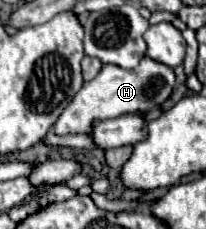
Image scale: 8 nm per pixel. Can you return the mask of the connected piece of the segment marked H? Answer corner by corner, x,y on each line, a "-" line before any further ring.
144,57
140,65
132,71
122,69
118,65
104,65
102,71
82,85
82,89
74,95
72,103
64,109
64,113
54,123
52,131
56,135
68,135
68,133
90,133
92,121
104,121
104,119
116,119
126,113
144,113
146,109
160,107
174,89
174,71
158,63
150,57

